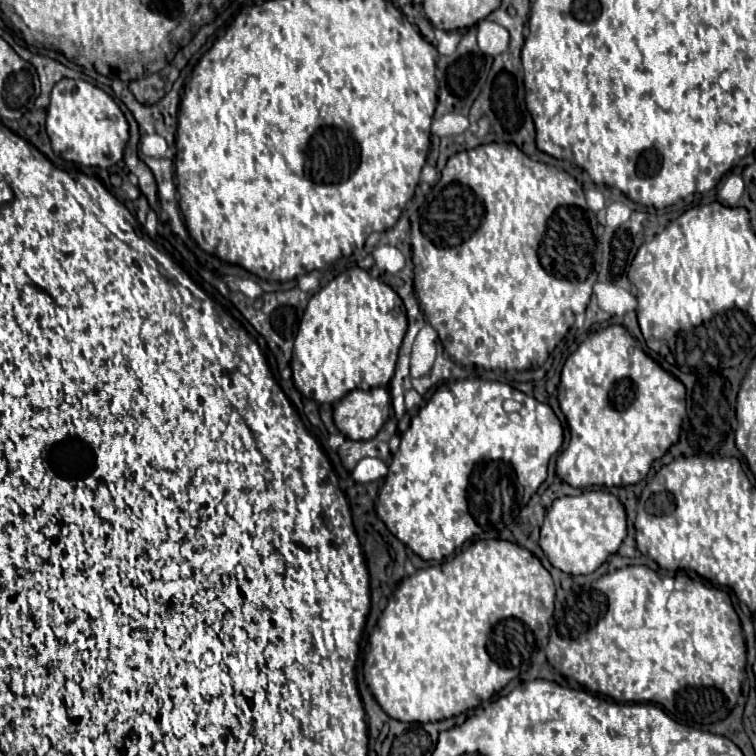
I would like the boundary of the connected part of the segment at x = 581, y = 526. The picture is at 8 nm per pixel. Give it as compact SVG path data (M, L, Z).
M588 490L580 496L562 496L552 502L540 528L540 548L550 564L566 574L592 574L626 538L626 514L620 500L604 490Z

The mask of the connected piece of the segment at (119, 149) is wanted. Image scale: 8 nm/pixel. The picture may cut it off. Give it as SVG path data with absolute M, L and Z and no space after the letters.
M62 78L50 94L46 132L56 156L96 168L110 168L120 162L128 142L128 122L118 104L94 84L72 78Z

